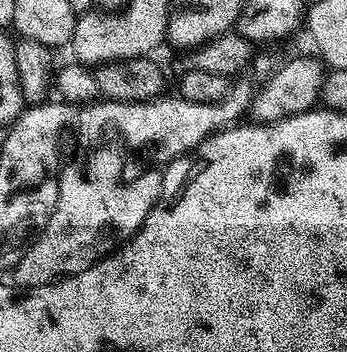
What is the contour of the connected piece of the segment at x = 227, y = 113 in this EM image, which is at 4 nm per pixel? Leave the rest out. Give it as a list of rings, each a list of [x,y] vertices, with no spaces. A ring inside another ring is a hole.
[[[227,94],[219,103],[197,103],[181,97],[163,97],[150,100],[154,107],[142,107],[142,111],[134,111],[130,107],[130,123],[126,123],[126,111],[118,107],[117,145],[124,143],[138,143],[138,153],[146,147],[146,143],[158,143],[158,157],[154,163],[165,165],[171,159],[179,159],[181,155],[188,155],[201,145],[208,136],[237,124],[241,115],[247,114],[251,96]],[[138,119],[138,123],[134,123]]]

